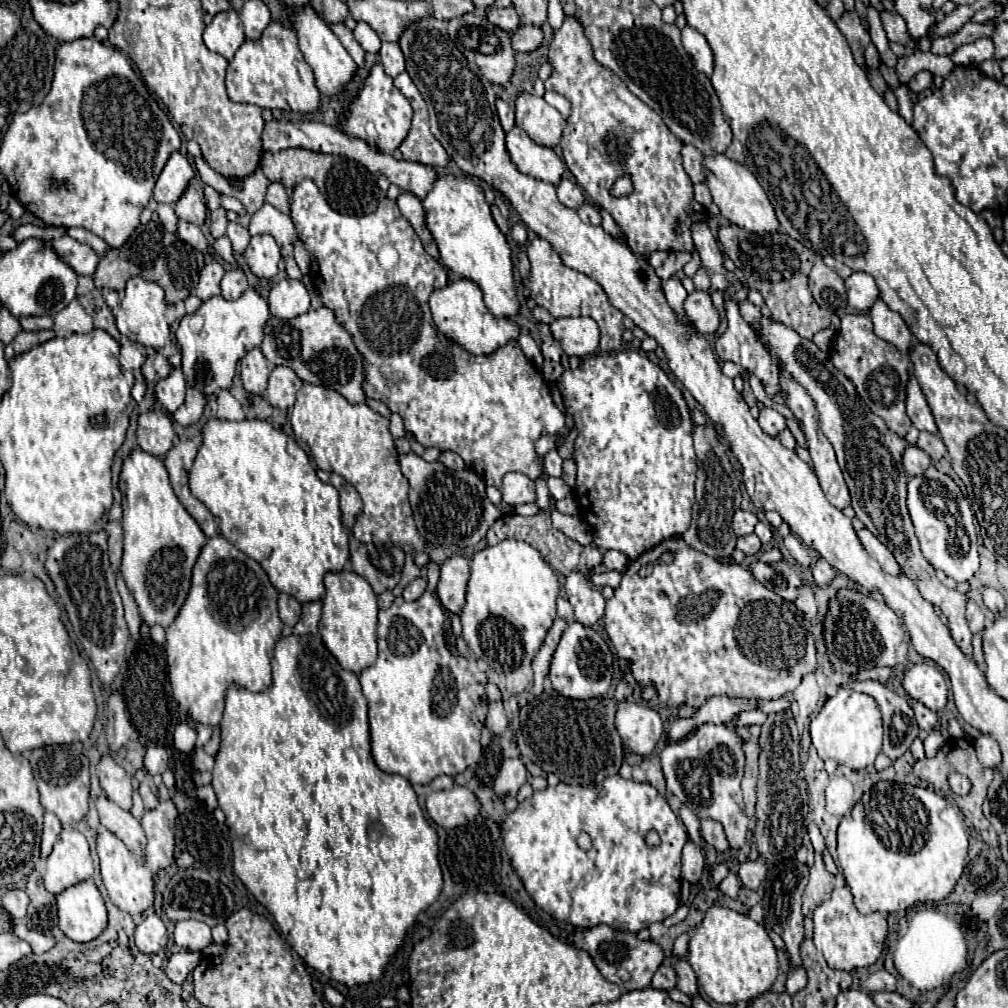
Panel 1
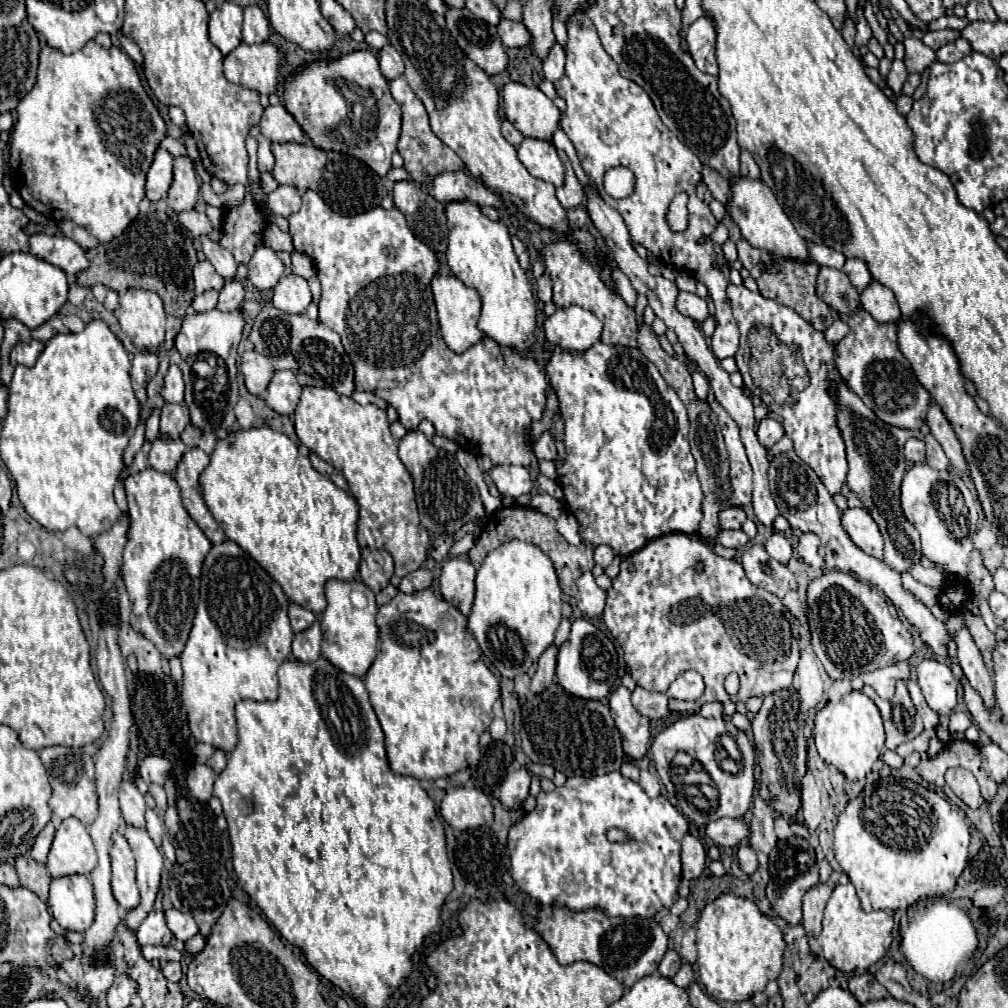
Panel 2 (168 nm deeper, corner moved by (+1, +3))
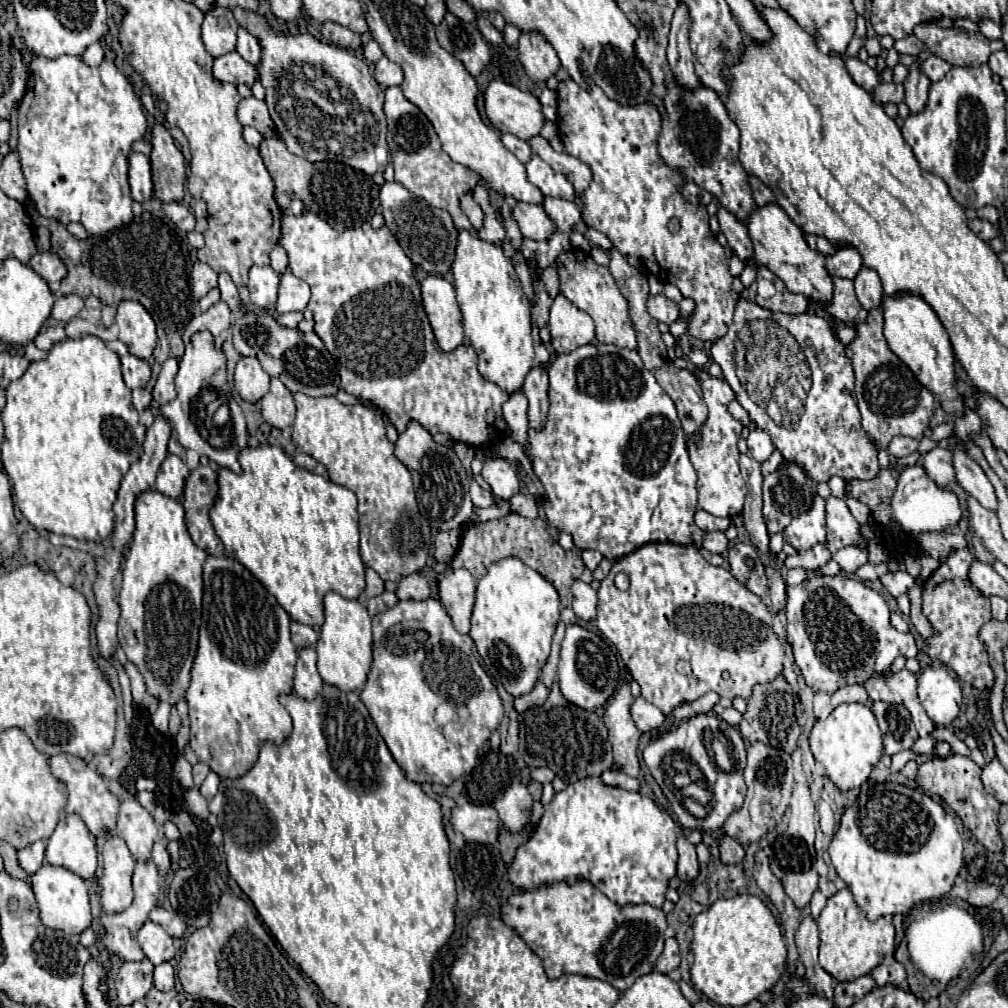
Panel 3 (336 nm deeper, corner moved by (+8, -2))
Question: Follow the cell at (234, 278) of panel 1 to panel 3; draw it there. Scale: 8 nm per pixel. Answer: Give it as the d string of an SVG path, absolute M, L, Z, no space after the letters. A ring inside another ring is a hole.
M219 301L209 311L205 311L205 313L201 313L201 315L197 315L197 317L191 319L189 327L183 333L183 341L187 345L191 341L191 337L193 337L193 333L201 333L201 331L209 331L217 339L229 327L231 327L231 311L229 311L229 307L227 307L225 301Z

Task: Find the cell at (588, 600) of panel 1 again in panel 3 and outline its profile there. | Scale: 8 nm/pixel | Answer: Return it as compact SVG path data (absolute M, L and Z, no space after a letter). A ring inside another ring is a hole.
M579 579L573 583L571 589L573 589L573 595L575 595L575 599L573 599L575 615L583 621L595 619L595 613L597 613L597 593L595 593L595 589L591 585L579 581Z

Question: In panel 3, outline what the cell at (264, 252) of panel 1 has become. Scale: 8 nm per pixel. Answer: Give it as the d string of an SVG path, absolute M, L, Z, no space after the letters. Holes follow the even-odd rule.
M251 267L249 271L249 295L255 307L269 309L277 303L277 273L271 267Z

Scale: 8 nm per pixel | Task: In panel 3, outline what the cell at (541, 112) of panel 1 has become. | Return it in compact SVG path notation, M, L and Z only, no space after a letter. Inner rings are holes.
M491 81L487 85L485 115L495 129L523 141L537 135L545 123L539 99L505 81Z

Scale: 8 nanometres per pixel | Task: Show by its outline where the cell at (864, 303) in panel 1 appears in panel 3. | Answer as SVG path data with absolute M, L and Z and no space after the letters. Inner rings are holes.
M843 245L837 247L833 255L827 255L827 271L833 277L847 277L847 279L855 279L857 271L863 267L861 255L855 247L851 245Z

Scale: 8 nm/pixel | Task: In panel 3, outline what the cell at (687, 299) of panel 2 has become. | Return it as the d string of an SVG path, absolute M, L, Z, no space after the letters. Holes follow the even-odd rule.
M649 295L647 309L653 319L667 323L667 325L671 325L673 321L679 319L679 305L669 301L665 295Z

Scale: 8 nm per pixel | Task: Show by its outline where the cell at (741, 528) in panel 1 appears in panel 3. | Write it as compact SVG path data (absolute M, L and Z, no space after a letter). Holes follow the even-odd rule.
M697 509L695 511L695 525L703 531L725 531L731 525L731 519L719 519L719 517L709 515L703 509Z

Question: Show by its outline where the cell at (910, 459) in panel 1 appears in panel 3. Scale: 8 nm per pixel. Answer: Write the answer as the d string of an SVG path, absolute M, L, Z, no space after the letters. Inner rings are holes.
M899 435L899 437L893 437L893 441L889 443L889 447L887 447L887 451L889 451L889 455L893 455L893 457L907 457L907 455L911 455L913 451L917 451L917 441L915 439L911 439L911 437L903 437L903 435Z

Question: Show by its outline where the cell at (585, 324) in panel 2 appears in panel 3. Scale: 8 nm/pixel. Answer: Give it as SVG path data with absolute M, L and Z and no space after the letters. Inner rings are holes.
M557 295L551 305L551 343L557 353L569 353L595 341L595 323L589 313L577 309L565 295Z

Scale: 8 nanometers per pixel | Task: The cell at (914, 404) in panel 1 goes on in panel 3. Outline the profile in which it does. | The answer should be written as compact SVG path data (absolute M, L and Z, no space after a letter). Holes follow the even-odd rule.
M953 449L953 465L957 471L957 481L959 485L973 495L983 507L997 511L997 495L995 489L991 485L991 481L985 477L983 469L975 463L975 459L971 459L965 451L961 449Z

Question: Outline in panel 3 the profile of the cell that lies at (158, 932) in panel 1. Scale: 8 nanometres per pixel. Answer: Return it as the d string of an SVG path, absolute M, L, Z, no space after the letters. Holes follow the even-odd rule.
M145 921L145 925L139 931L139 945L143 953L151 959L153 965L161 965L165 961L171 961L177 953L173 945L173 937L157 923Z

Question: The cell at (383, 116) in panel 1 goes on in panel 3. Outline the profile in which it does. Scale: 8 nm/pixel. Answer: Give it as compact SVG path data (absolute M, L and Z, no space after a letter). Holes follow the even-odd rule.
M233 7L231 11L239 27L255 35L261 45L261 61L255 67L257 79L265 87L265 103L275 123L275 131L285 141L287 149L311 163L341 161L367 175L385 171L385 167L389 165L387 163L389 149L385 143L387 123L385 123L385 113L383 113L383 89L379 87L375 77L369 73L367 63L359 59L357 55L351 55L351 51L347 49L321 43L309 33L291 35L287 31L275 31L273 27L269 27L267 19L259 15L257 11L249 11L243 7Z

